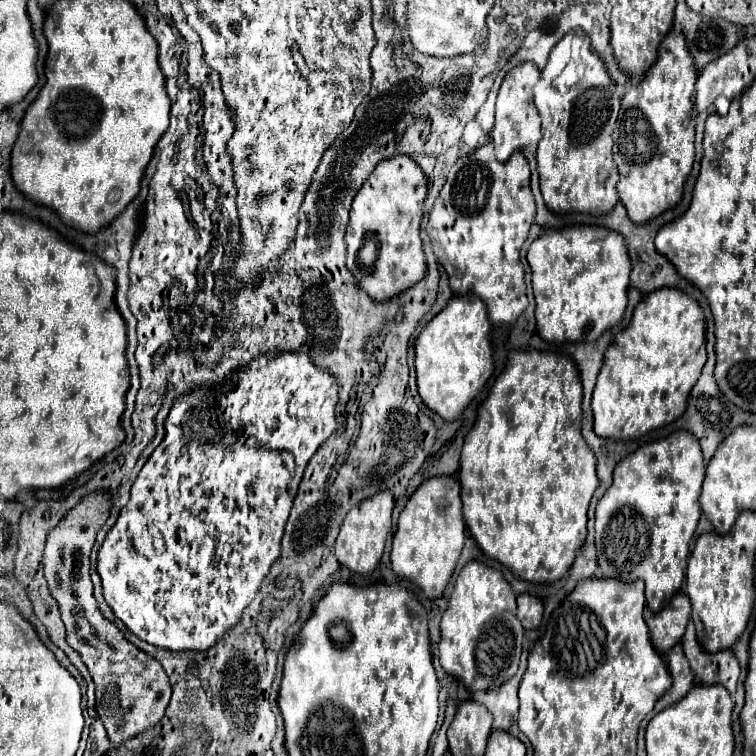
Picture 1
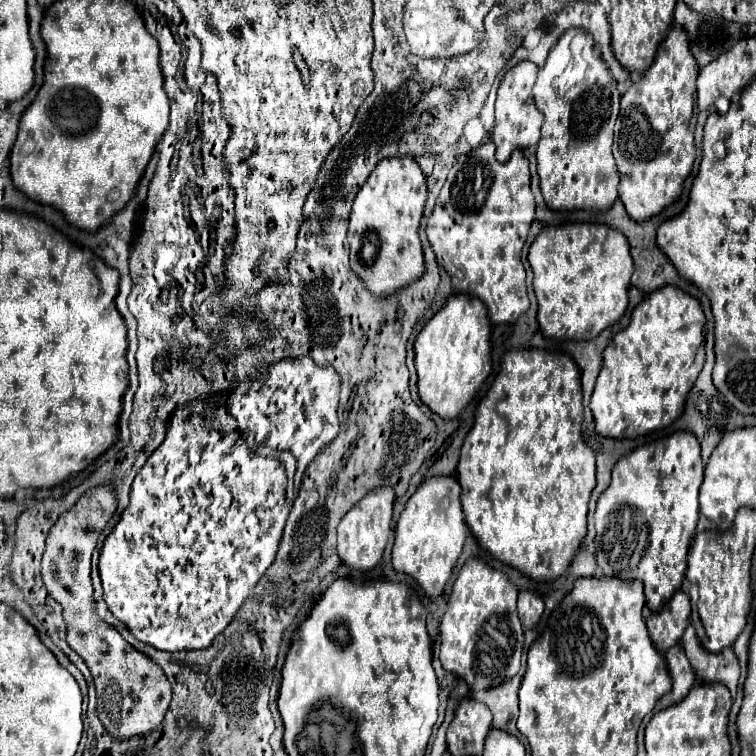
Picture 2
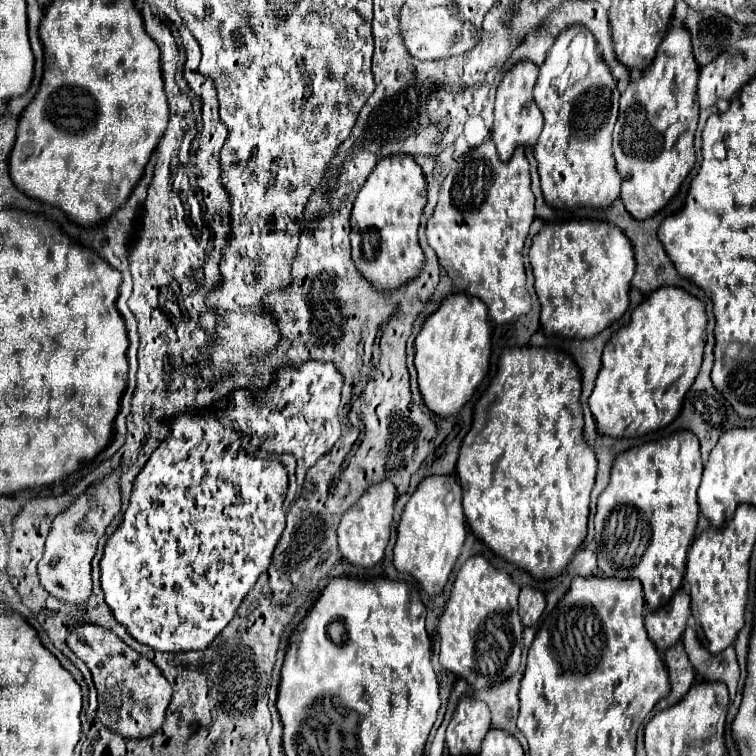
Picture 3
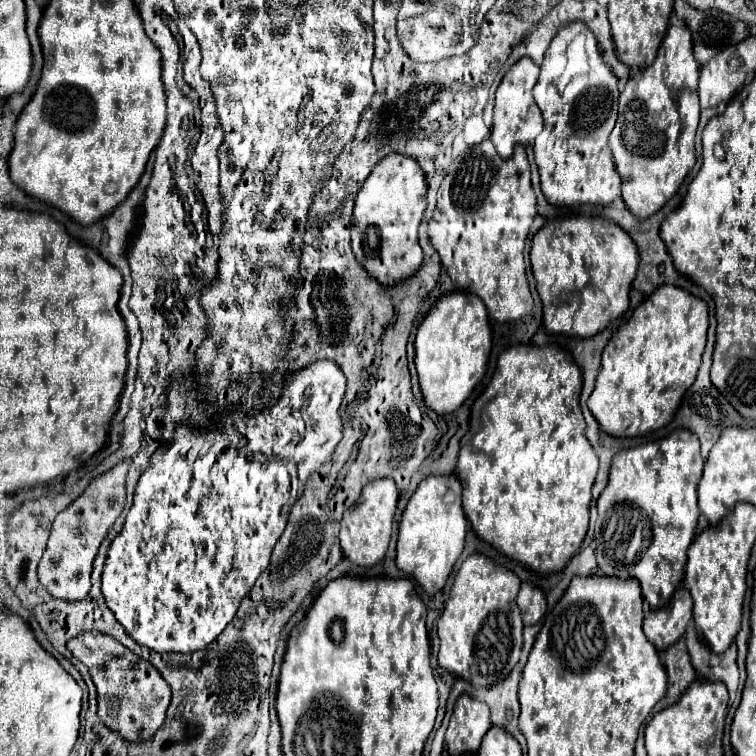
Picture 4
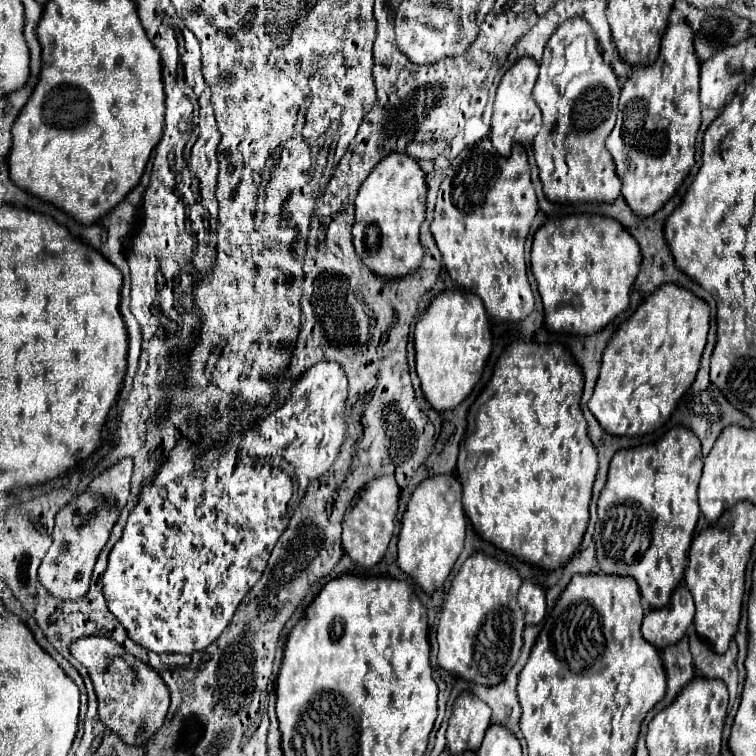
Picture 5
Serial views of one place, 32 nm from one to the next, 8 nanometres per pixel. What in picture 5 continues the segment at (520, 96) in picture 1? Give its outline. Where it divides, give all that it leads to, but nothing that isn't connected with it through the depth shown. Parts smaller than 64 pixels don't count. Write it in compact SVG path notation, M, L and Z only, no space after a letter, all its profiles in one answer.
M522 56L516 60L516 64L504 74L498 90L496 90L496 100L494 100L494 114L492 114L492 130L490 130L490 140L494 148L498 150L500 156L508 156L512 144L528 144L534 140L534 136L540 130L542 124L542 114L532 98L532 88L538 78L538 64L530 56Z

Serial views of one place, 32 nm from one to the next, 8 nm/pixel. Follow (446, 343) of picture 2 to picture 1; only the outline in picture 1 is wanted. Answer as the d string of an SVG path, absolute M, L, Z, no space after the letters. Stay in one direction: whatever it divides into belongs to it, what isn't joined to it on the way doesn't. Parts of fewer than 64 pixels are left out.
M460 294L452 296L446 308L438 312L416 338L414 350L420 398L444 420L456 420L492 376L494 362L488 336L490 320L486 304L476 294Z

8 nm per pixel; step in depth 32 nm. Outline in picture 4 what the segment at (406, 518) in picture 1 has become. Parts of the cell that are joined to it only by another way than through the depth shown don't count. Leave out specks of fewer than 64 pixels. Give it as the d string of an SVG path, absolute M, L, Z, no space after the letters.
M428 476L414 490L412 498L400 520L396 566L414 576L416 582L428 594L436 594L444 588L454 562L464 550L466 516L462 512L462 486L460 480L450 476Z

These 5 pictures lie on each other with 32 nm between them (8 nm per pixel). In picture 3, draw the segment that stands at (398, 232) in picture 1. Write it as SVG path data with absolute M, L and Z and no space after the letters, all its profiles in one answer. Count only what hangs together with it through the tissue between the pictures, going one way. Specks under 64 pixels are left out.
M410 156L382 158L352 208L352 258L356 268L380 290L390 290L412 280L424 264L424 254L418 244L418 226L426 206L426 178L422 168Z

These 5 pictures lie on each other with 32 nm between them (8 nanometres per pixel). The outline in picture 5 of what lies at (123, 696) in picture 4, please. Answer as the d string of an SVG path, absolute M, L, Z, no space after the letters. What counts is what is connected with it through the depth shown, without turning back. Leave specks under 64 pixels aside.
M88 636L92 642L79 638L69 646L70 654L88 670L94 692L98 696L98 716L106 728L116 732L126 744L144 744L164 722L168 706L170 706L170 692L160 680L160 676L140 660L128 656L118 644L110 640L94 642L100 636Z

